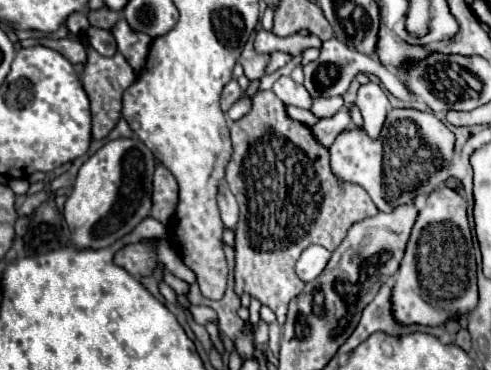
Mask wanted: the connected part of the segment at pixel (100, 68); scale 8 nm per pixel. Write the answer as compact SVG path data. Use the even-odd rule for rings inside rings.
M81 39L87 45L87 65L83 71L83 87L91 101L91 113L93 113L93 137L105 139L121 119L121 101L127 87L135 83L135 73L127 65L125 57L121 53L115 53L113 57L101 57L85 39Z

